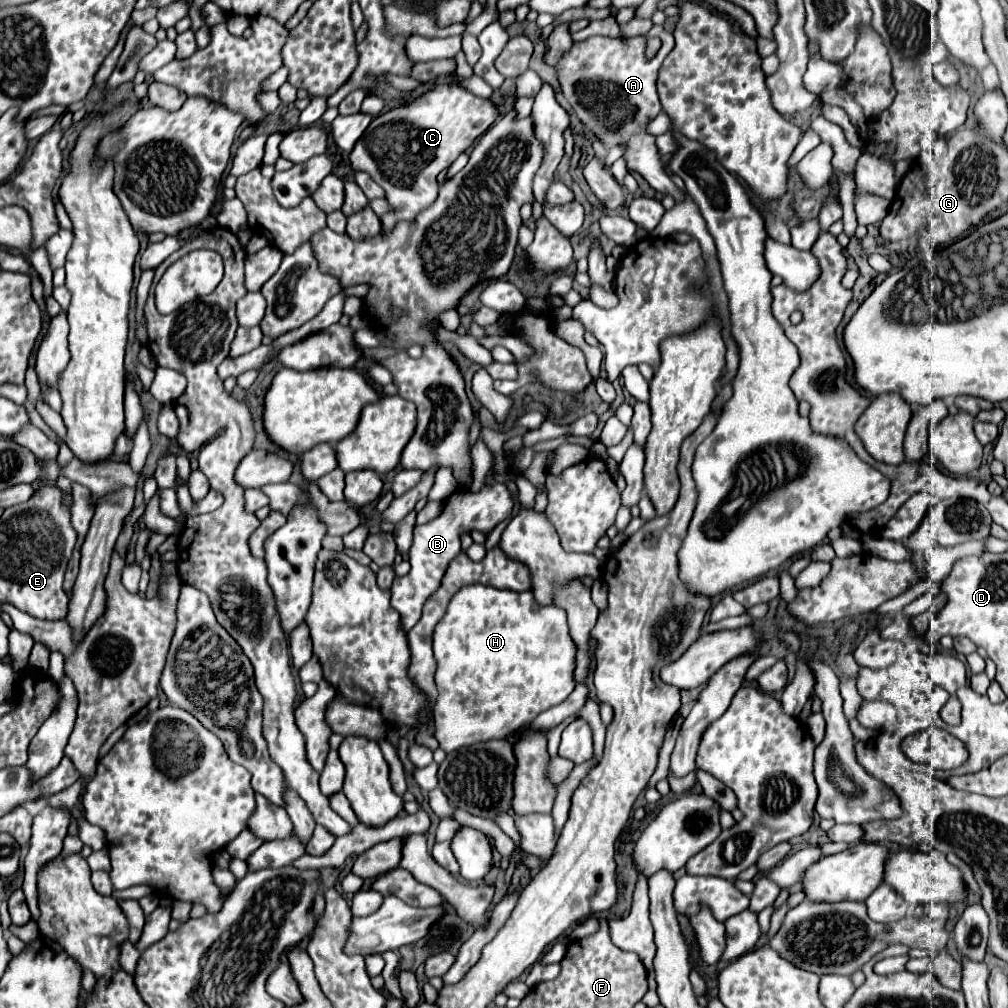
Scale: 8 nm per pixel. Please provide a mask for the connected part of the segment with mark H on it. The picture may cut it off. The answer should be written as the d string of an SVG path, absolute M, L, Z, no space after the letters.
M467 585L461 587L461 591L457 591L451 597L451 603L447 605L447 611L443 615L443 619L435 625L435 633L433 633L433 655L435 655L435 663L437 663L437 671L435 671L435 683L437 683L437 703L433 707L433 717L435 717L435 739L439 741L439 747L445 753L451 753L459 747L467 747L473 743L481 743L481 741L489 741L489 739L503 739L507 733L517 731L519 727L531 725L533 719L547 711L553 705L559 705L561 701L565 701L573 689L577 687L573 671L575 671L575 641L569 635L567 629L567 615L561 607L541 607L539 603L535 603L533 595L529 591L521 591L515 593L511 589L495 589L495 587L487 587L487 585Z

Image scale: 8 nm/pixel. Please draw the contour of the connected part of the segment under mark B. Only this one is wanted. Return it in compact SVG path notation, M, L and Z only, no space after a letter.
M489 471L483 487L477 493L471 493L467 487L459 487L443 501L441 515L427 521L425 525L415 527L415 539L409 551L411 571L405 577L397 577L391 587L393 591L391 605L401 613L405 631L409 631L419 621L423 603L433 591L437 591L447 565L461 553L461 535L473 529L489 535L501 521L505 521L513 513L513 505L515 505L515 499L509 487L505 483L497 483L493 479L493 471Z

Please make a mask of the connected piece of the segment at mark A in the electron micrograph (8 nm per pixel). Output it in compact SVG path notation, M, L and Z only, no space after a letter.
M653 25L647 35L659 37L663 41L659 53L649 61L645 59L645 37L613 39L595 35L573 43L571 49L561 55L557 63L557 77L565 99L571 103L573 111L593 137L597 137L607 147L623 145L623 157L631 173L639 173L655 191L683 201L683 193L675 187L667 165L659 157L655 135L647 133L649 121L661 111L655 81L663 59L673 49L673 35L661 25Z

